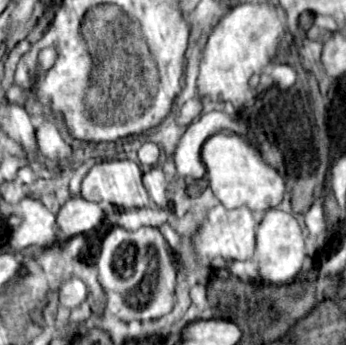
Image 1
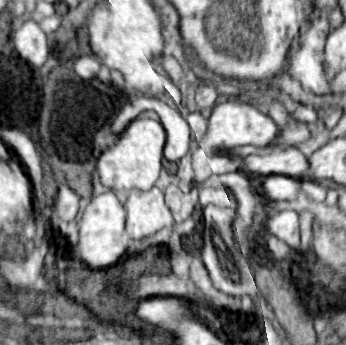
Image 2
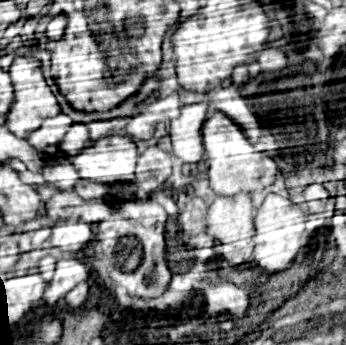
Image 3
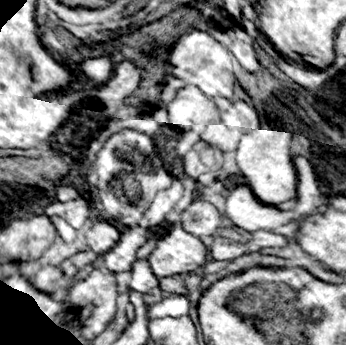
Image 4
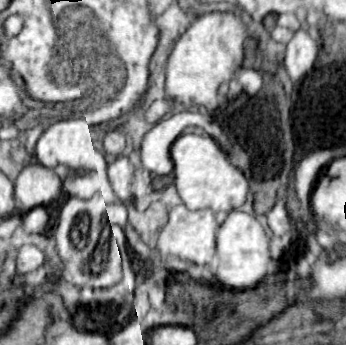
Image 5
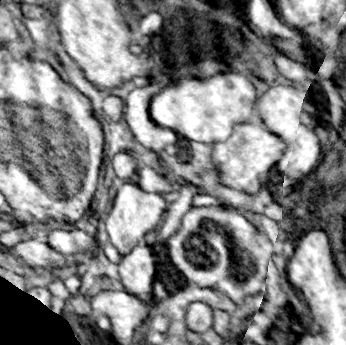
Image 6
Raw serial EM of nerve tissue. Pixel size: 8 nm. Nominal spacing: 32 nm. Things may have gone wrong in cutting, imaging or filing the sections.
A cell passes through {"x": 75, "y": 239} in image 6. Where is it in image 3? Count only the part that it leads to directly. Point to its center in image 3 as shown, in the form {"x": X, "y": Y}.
{"x": 31, "y": 104}

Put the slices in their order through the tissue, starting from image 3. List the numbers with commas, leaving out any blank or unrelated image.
3, 4, 2, 5, 1, 6

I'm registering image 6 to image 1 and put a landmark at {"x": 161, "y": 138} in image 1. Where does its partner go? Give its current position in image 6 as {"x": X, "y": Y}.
{"x": 116, "y": 144}

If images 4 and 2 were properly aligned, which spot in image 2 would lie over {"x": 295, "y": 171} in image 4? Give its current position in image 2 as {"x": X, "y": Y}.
{"x": 126, "y": 129}

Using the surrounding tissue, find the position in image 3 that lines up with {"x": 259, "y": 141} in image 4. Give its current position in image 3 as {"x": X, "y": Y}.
{"x": 241, "y": 178}

